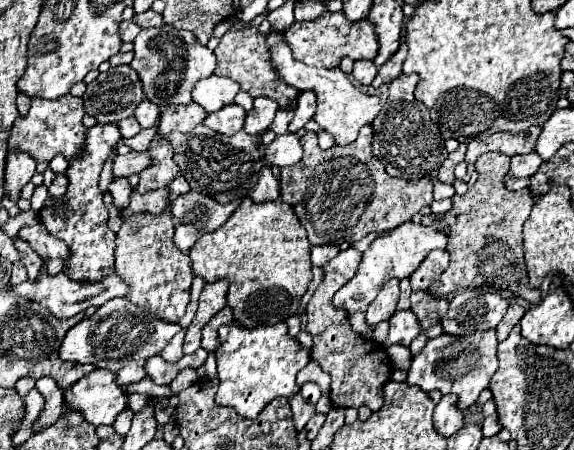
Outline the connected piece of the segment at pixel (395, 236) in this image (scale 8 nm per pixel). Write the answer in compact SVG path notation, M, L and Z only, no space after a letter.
M412 221L402 223L400 227L378 235L372 245L364 251L364 257L358 265L356 275L332 297L332 305L346 309L348 311L348 321L352 329L365 339L372 339L372 328L364 321L364 313L372 297L378 295L382 285L388 279L404 279L414 273L414 269L422 263L422 259L432 251L432 249L446 249L446 235L442 231L436 231L432 227L422 227Z

